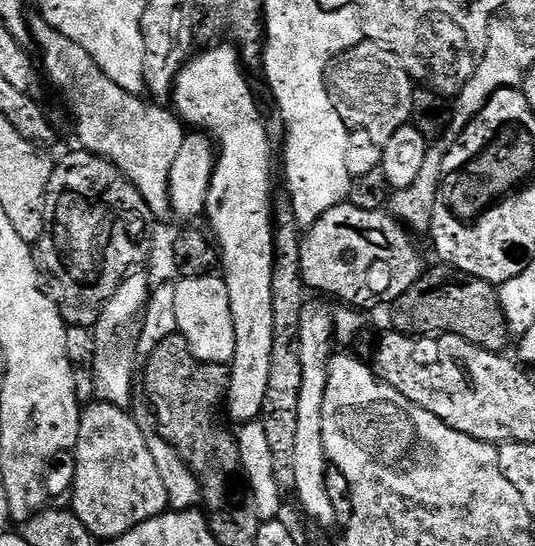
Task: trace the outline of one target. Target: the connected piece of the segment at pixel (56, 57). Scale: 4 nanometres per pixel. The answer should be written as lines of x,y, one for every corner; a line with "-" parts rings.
40,16
31,17
29,24
32,42
42,53
41,69
42,66
46,69
51,84
62,93
74,117
77,145
90,154
108,159
137,188
140,196
144,196
155,216
169,215
169,173
188,135
187,131
169,109
160,110
161,107
156,104
145,106
141,97
120,88
120,84
112,84
112,80
100,72
96,60
92,60
92,56
88,56
76,40
68,40
68,36
49,26

